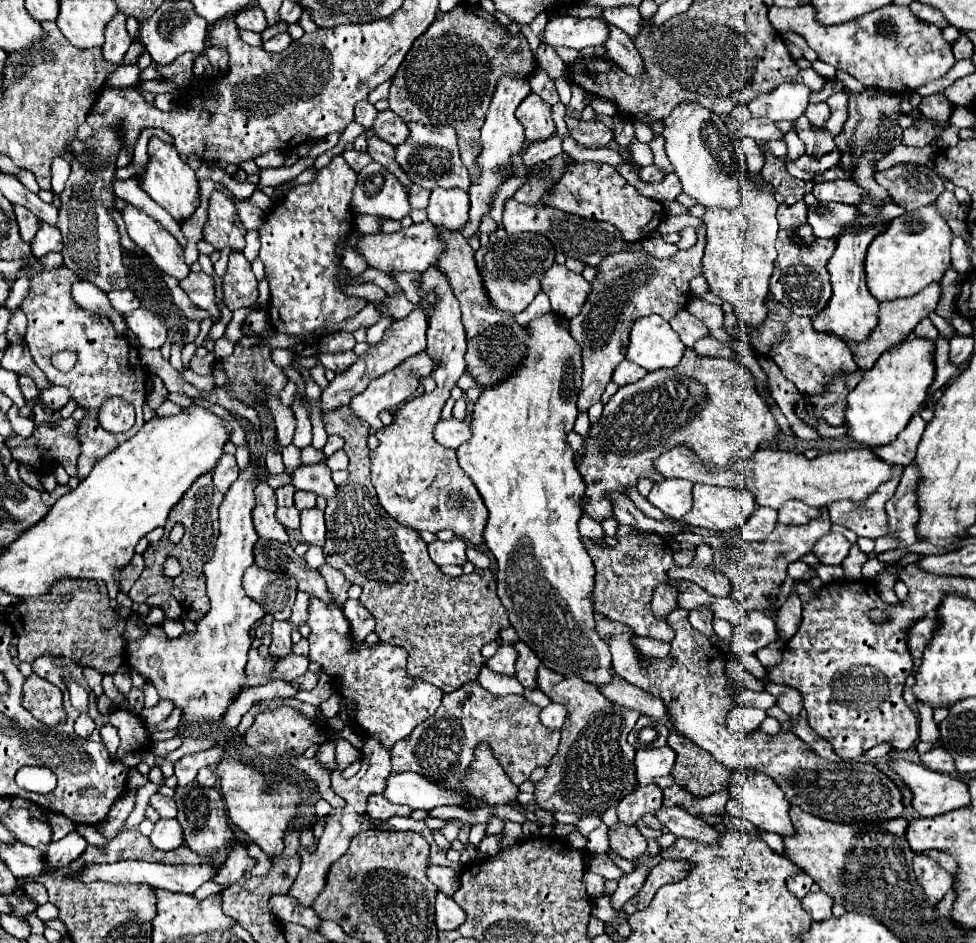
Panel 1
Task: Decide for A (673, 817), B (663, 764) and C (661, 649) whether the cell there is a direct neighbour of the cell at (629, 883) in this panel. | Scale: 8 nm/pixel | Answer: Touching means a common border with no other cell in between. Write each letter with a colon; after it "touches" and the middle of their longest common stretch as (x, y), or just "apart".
A: apart
B: apart
C: apart

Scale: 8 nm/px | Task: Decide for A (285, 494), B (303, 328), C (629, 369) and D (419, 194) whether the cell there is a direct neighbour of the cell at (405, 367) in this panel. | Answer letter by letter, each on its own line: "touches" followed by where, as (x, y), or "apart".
A: apart
B: apart
C: apart
D: apart

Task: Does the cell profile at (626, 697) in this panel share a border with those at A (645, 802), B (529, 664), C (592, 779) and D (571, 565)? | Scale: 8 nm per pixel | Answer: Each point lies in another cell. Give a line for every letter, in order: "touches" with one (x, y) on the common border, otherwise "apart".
A: apart
B: apart
C: touches (616, 702)
D: touches (608, 680)

